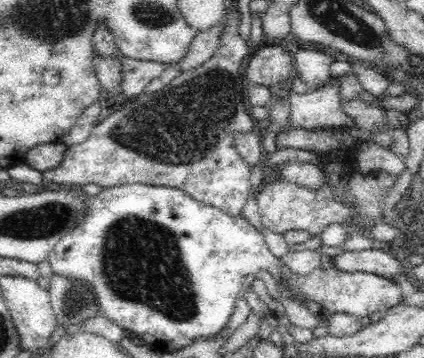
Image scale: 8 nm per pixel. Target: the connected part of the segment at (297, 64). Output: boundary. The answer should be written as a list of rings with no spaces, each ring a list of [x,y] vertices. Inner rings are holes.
[[[300,49],[293,55],[294,75],[298,75],[311,89],[318,89],[328,81],[330,65],[340,57],[330,50]]]

